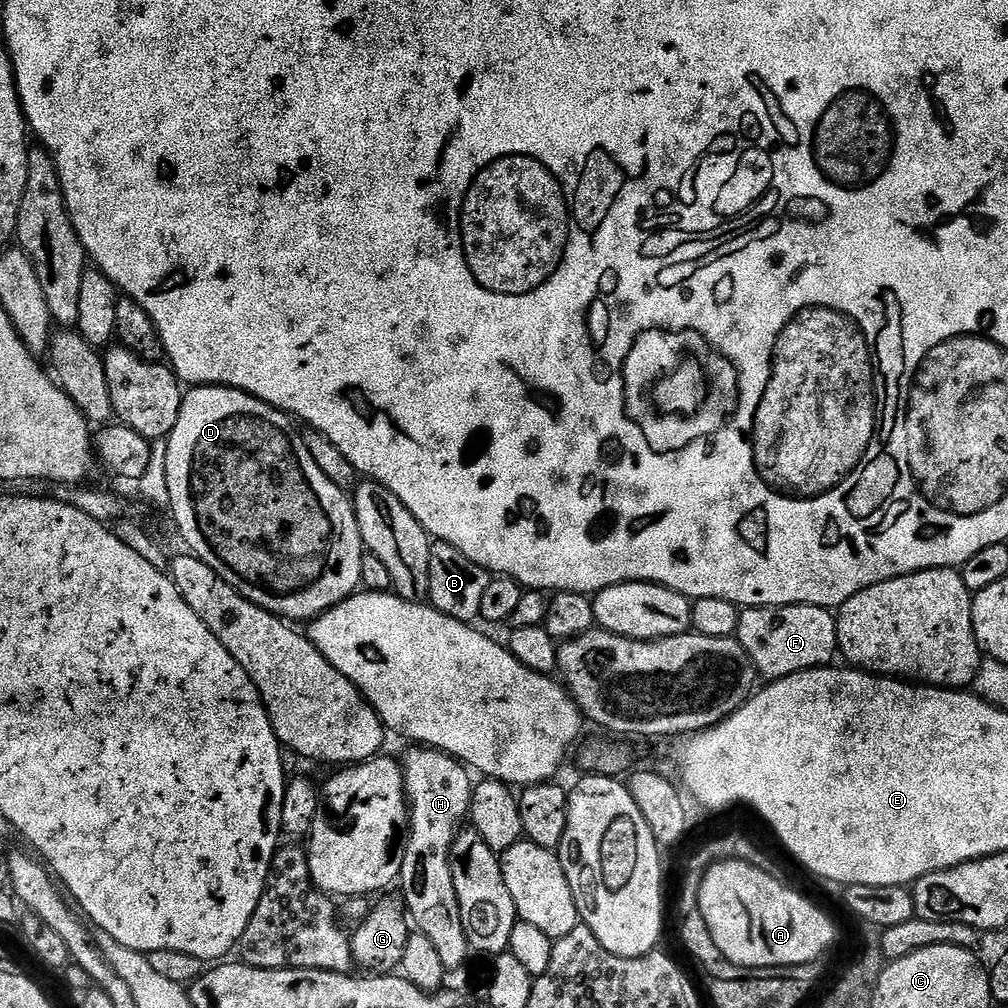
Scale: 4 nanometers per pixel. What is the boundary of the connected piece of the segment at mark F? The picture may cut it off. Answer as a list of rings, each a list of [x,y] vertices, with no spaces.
[[[809,604],[745,608],[740,614],[735,639],[746,650],[757,673],[768,682],[781,680],[802,670],[827,668],[835,661],[832,659],[837,659],[840,646],[835,615],[829,609]]]

